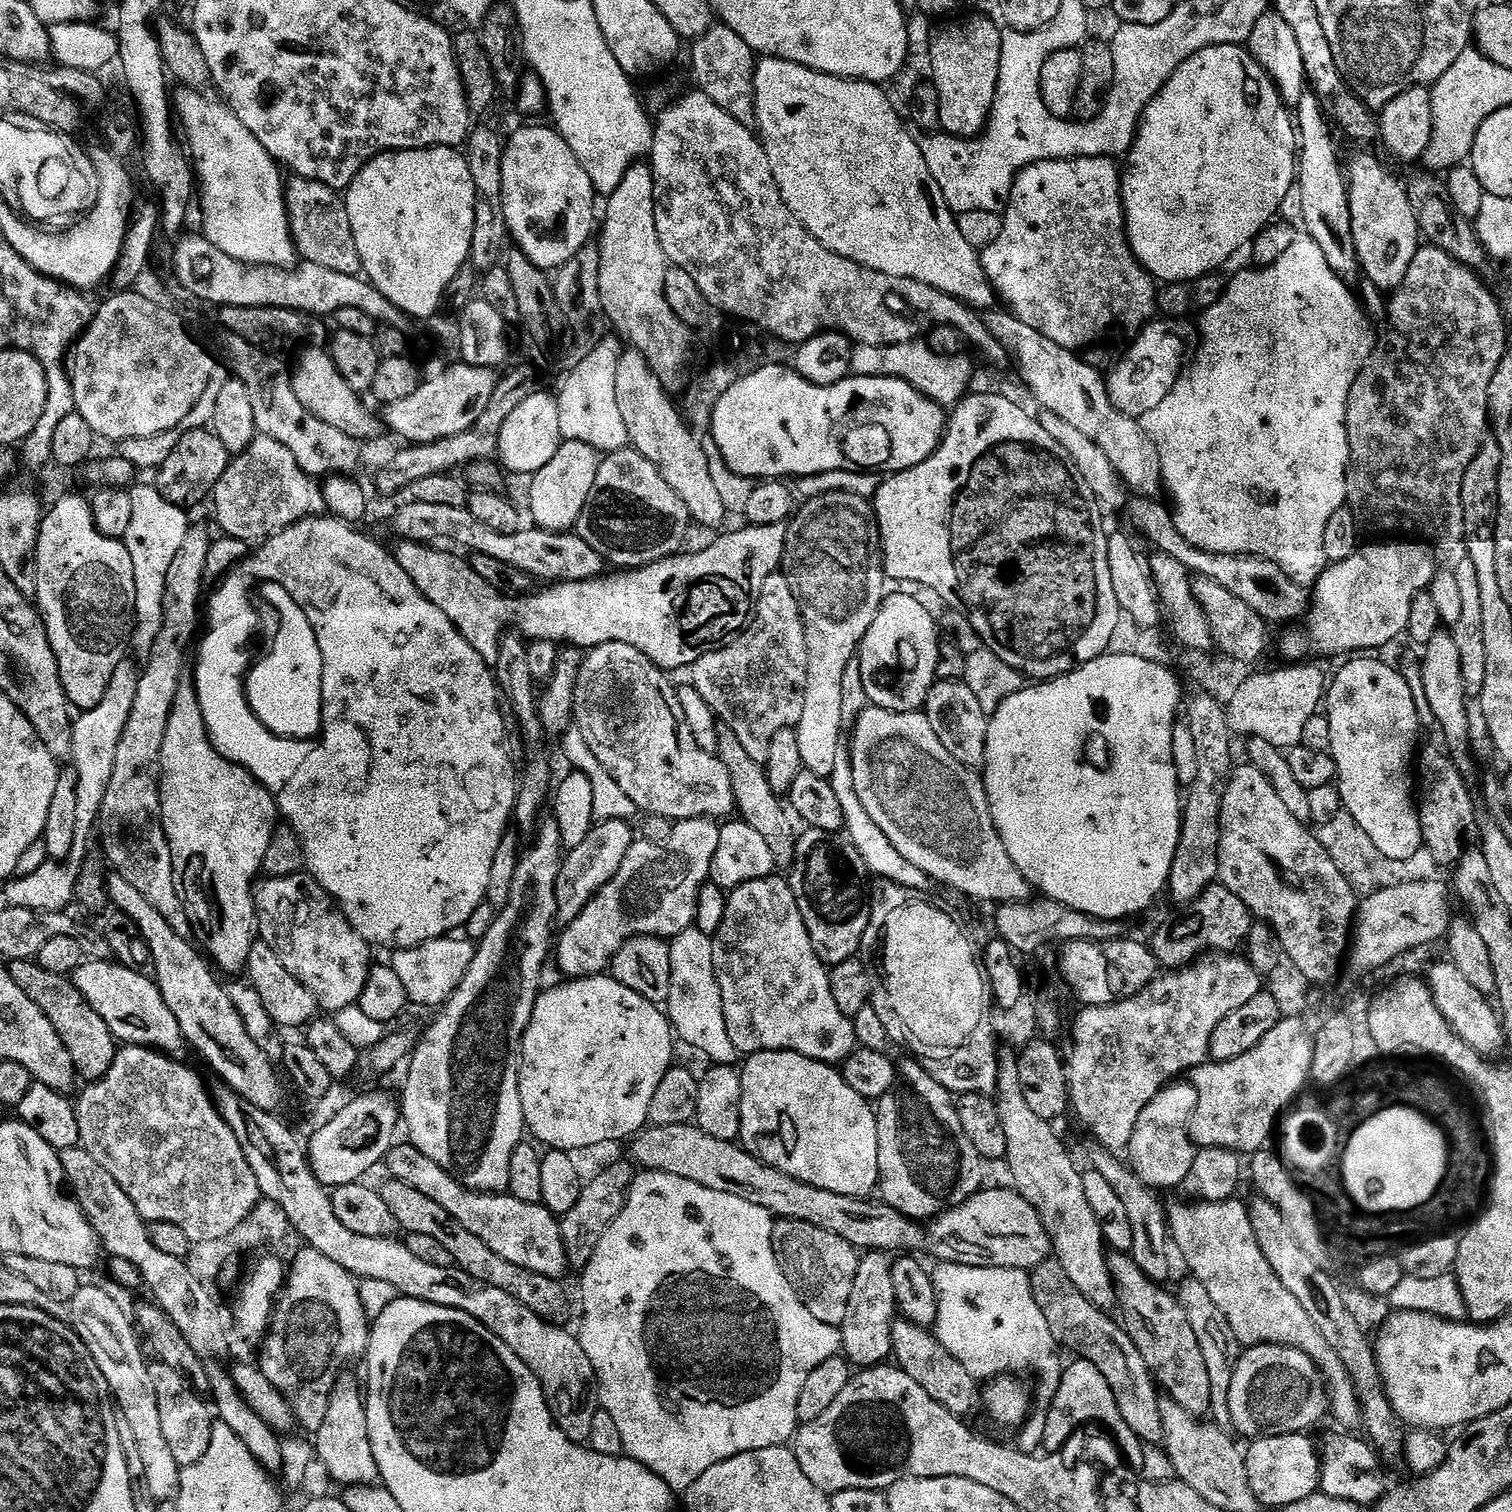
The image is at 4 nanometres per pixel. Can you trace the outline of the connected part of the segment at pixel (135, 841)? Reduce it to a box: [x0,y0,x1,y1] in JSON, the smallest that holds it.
[98,526,213,938]

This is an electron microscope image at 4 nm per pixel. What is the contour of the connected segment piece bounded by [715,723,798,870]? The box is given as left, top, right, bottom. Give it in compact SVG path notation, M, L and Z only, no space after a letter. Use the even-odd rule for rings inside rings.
M718 723L718 750L715 755L720 757L722 766L726 766L726 770L730 774L739 819L743 820L745 824L754 826L754 830L758 830L758 835L767 842L774 853L777 869L791 869L792 863L796 861L798 828L797 825L791 824L788 819L785 819L783 809L786 805L785 801L771 789L765 765L754 762L754 758L750 758L750 754L746 754L746 750L742 750L742 742L738 742L738 738L734 738L734 730L730 730L730 726L721 723Z

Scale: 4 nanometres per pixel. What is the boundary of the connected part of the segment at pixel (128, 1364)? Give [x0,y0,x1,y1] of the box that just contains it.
[70,1286,181,1502]

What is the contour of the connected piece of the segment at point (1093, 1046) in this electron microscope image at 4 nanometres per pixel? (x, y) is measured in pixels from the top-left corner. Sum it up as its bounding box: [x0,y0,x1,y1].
[1066,954,1262,1150]

